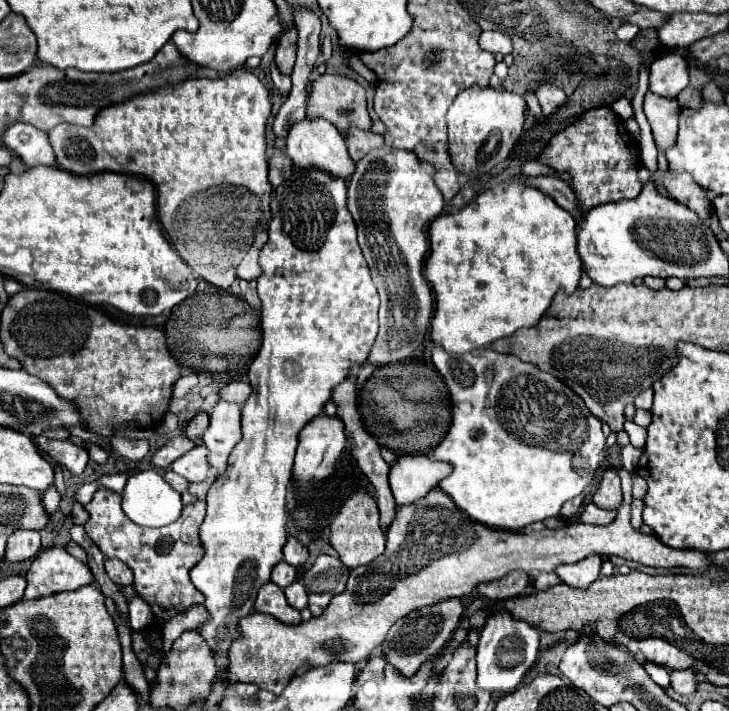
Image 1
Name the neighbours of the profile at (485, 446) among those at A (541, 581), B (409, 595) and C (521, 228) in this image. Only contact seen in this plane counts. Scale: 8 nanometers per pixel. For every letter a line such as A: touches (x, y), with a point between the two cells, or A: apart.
A: apart
B: touches (472, 518)
C: touches (458, 354)

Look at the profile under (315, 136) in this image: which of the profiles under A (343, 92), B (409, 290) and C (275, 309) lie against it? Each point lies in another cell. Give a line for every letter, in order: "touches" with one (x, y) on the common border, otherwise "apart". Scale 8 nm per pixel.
A: touches (329, 122)
B: touches (354, 171)
C: touches (322, 171)

